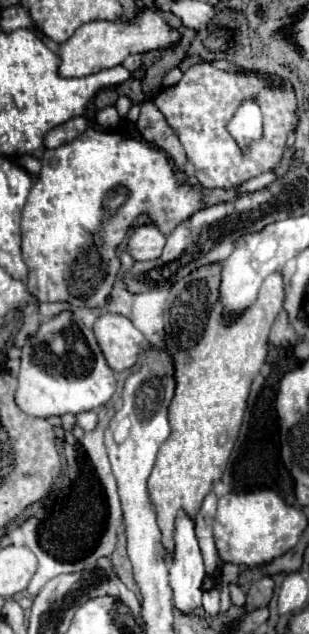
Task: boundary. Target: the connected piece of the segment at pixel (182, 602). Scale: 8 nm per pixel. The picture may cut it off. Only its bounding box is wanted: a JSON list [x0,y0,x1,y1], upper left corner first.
[169,512,205,614]

